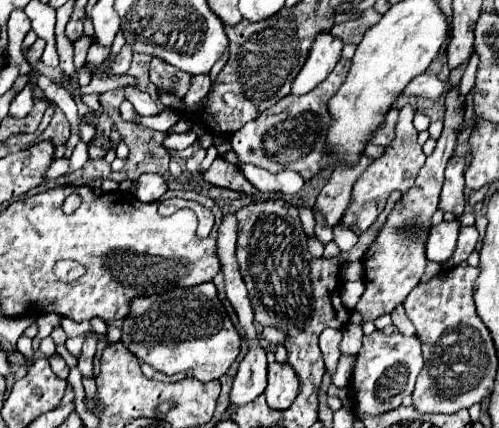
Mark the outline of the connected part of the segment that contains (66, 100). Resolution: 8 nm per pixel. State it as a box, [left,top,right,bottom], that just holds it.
[37,75,79,133]

